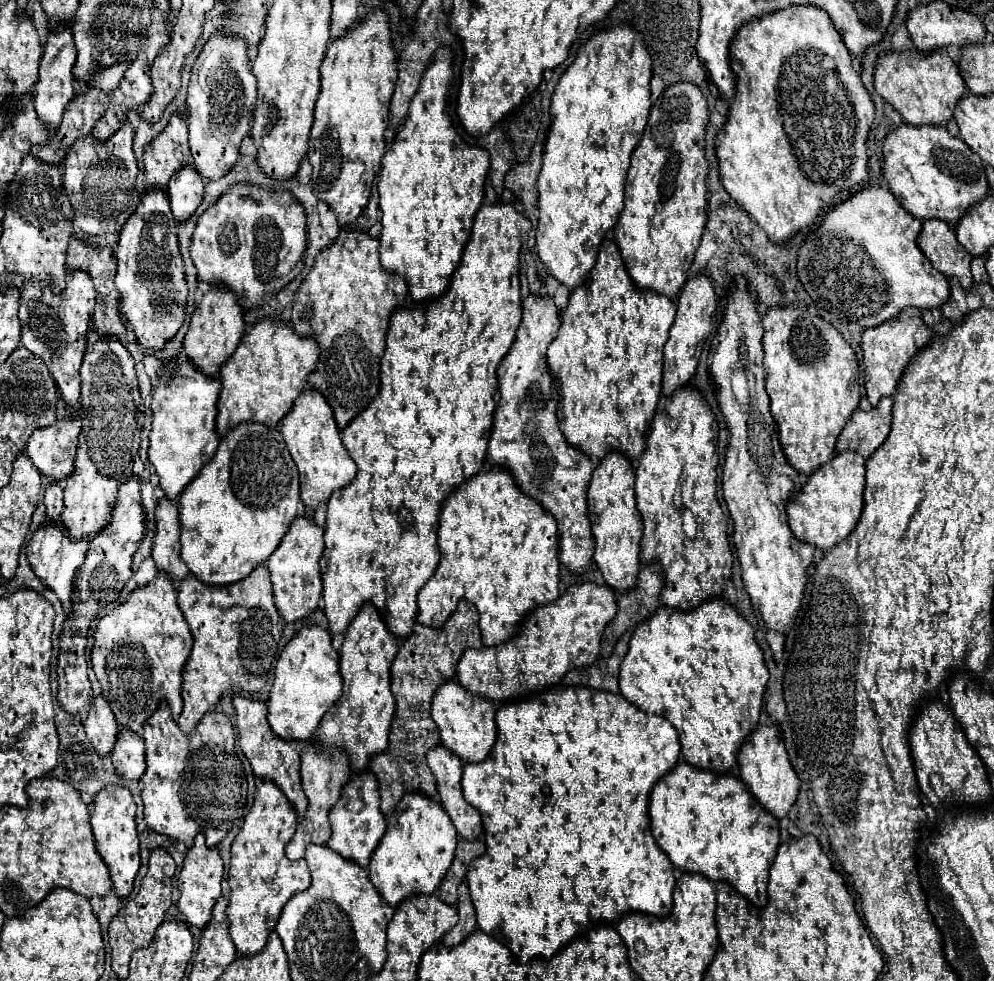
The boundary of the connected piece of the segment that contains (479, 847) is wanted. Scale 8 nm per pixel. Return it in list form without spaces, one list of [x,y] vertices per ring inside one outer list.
[[[479,837],[477,841],[465,841],[465,839],[459,839],[457,851],[455,851],[455,859],[469,865],[471,859],[479,857],[483,851],[485,851],[485,841],[483,841],[483,837]]]

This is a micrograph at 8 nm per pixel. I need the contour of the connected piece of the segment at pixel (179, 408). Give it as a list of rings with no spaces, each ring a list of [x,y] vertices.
[[[185,353],[177,355],[173,361],[167,361],[159,373],[159,387],[153,395],[149,463],[159,477],[161,489],[171,501],[177,501],[187,483],[193,481],[193,477],[217,451],[219,435],[215,431],[215,415],[219,391],[219,379],[207,379],[203,373],[191,367]]]

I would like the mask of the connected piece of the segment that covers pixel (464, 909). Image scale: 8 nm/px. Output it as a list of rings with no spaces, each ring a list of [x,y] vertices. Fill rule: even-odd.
[[[467,883],[459,885],[459,901],[457,901],[457,911],[459,911],[459,923],[455,925],[455,931],[447,933],[447,937],[443,937],[443,943],[449,947],[459,945],[467,935],[471,935],[477,929],[475,923],[475,909],[469,897],[469,887]]]

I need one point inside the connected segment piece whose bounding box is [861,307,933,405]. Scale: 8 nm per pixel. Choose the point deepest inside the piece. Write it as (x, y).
(887, 349)

